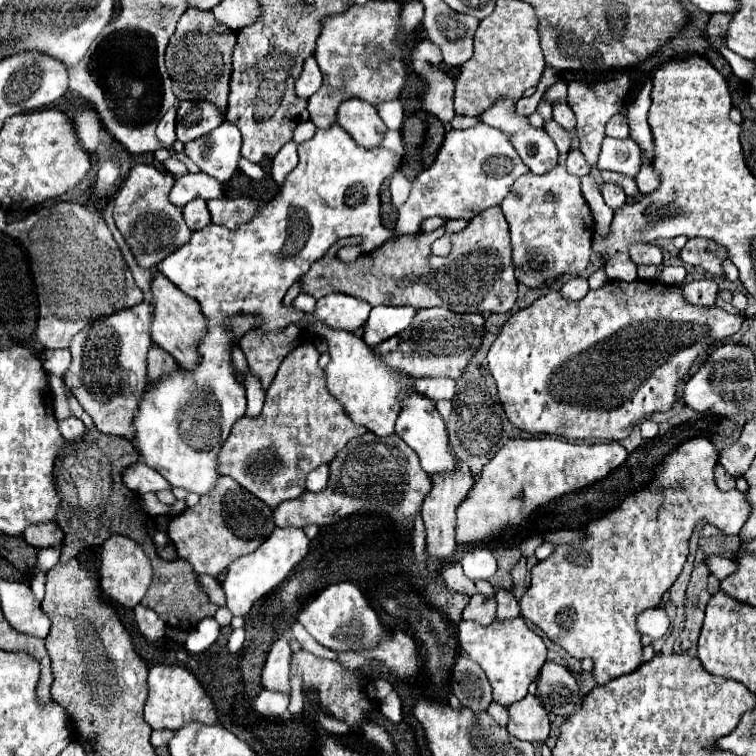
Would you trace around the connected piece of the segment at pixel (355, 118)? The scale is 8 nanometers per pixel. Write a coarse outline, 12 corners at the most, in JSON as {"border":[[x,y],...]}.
{"border":[[358,97],[342,101],[338,123],[362,147],[380,145],[386,125]]}

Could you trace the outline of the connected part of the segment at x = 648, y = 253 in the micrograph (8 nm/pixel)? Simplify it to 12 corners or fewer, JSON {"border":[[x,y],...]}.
{"border":[[650,243],[630,249],[636,265],[660,265],[662,251]]}

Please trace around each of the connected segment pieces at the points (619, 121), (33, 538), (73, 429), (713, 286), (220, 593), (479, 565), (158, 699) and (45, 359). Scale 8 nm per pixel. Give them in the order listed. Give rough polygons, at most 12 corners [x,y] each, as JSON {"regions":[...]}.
{"regions":[[[614,115],[606,123],[606,135],[616,139],[628,137],[624,115]],[[56,523],[30,525],[24,539],[32,547],[56,545],[64,539]],[[76,417],[60,421],[66,441],[80,441],[86,435],[84,423]],[[696,279],[684,285],[692,305],[714,305],[718,283],[714,279]],[[198,575],[210,601],[226,607],[224,589],[218,579]],[[472,549],[462,557],[470,579],[490,579],[496,557],[490,549]],[[154,665],[148,725],[176,733],[218,721],[212,699],[180,665]],[[54,349],[42,353],[46,373],[64,377],[70,367],[70,351]]]}

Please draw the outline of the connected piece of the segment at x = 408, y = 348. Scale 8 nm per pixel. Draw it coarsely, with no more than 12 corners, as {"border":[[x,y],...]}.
{"border":[[420,309],[374,345],[394,371],[458,379],[482,341],[482,315]]}

